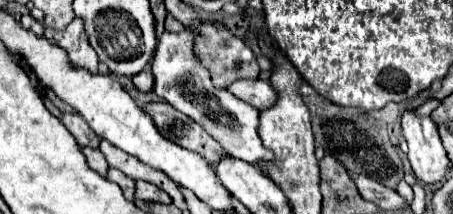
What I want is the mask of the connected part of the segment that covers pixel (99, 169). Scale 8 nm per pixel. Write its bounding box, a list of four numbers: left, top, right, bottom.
[82,147,108,177]

